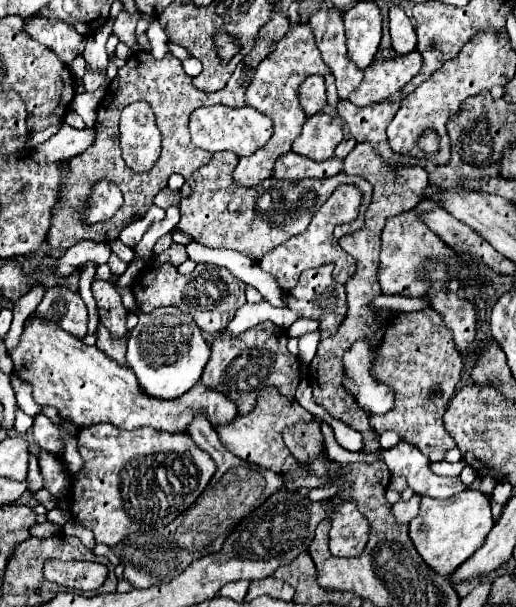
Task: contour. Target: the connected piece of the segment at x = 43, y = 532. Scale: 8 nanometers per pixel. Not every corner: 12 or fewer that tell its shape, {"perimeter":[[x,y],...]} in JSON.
{"perimeter":[[36,524],[30,534],[36,538],[50,538],[62,528],[50,524]]}

